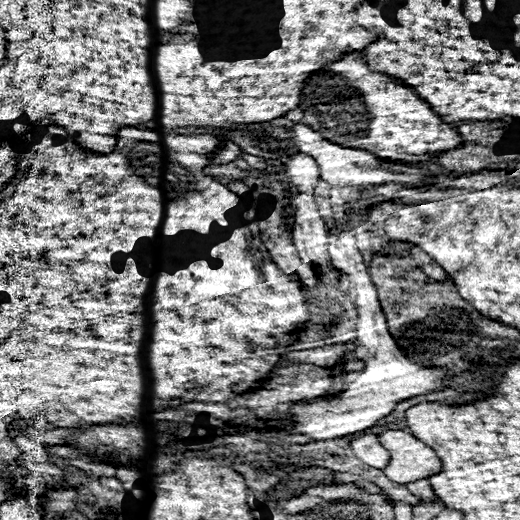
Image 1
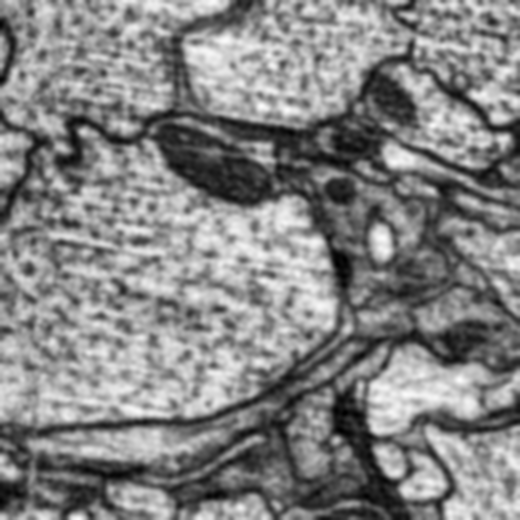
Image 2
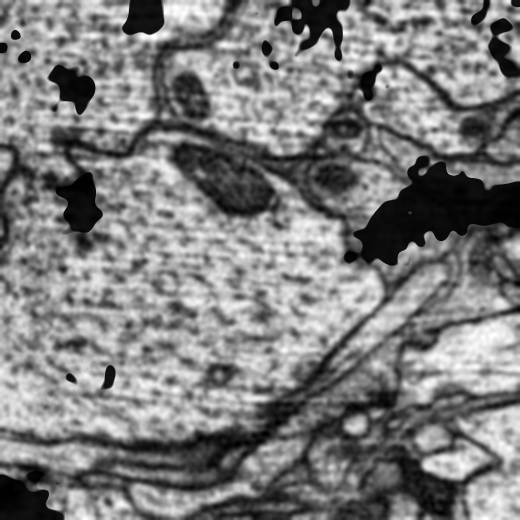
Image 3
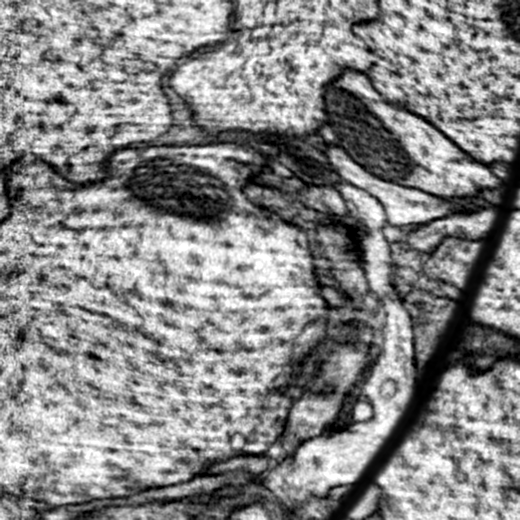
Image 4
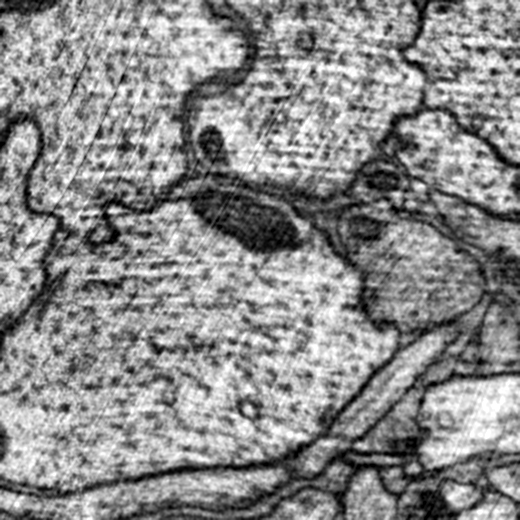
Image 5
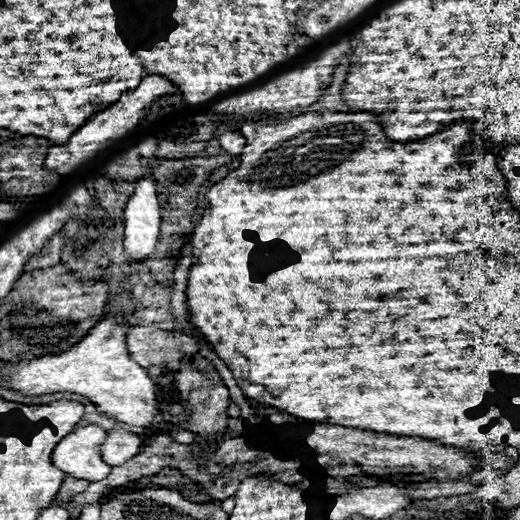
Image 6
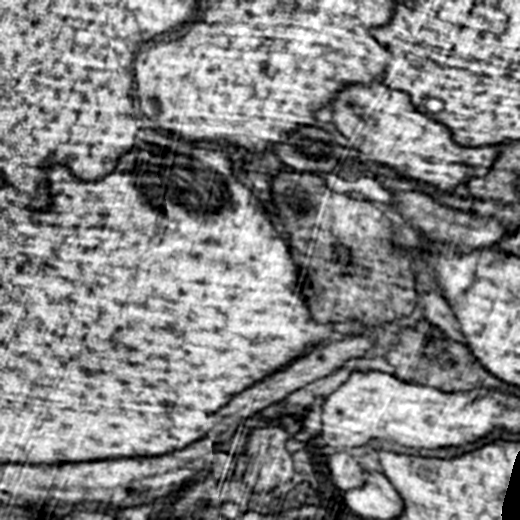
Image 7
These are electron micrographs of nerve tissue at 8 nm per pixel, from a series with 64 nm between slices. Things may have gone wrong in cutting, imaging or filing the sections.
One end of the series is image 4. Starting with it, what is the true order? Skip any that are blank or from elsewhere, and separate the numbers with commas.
4, 1, 6, 2, 7, 5, 3

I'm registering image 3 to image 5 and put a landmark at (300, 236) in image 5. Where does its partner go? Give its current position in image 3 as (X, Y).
(274, 192)

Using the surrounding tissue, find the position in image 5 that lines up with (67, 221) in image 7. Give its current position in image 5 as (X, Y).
(126, 245)

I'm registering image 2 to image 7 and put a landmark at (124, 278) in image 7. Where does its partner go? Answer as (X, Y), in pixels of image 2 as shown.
(162, 237)

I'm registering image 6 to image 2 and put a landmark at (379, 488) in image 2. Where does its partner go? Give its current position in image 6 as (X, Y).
(126, 475)

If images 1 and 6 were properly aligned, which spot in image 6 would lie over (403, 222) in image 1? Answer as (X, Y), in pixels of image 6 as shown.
(80, 202)

